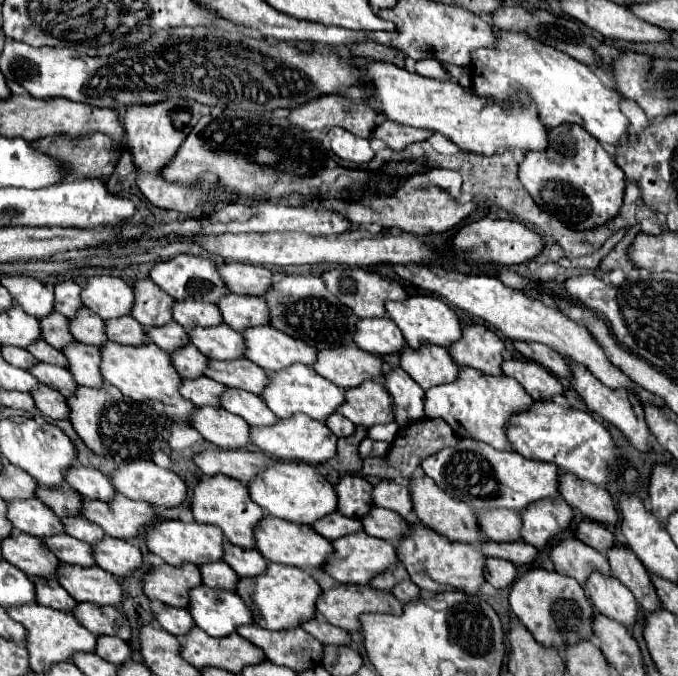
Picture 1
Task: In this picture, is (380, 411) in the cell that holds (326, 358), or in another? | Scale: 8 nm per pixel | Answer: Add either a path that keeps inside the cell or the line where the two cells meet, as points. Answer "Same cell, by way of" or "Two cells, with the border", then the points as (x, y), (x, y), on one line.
Two cells, with the border (344, 389), (356, 387), (357, 385), (361, 385), (361, 383), (364, 383), (368, 380), (373, 380), (377, 383), (384, 384)

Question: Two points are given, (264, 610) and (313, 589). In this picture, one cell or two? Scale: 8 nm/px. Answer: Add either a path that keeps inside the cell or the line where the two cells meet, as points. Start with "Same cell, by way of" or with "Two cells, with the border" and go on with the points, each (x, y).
Same cell, by way of (276, 598)

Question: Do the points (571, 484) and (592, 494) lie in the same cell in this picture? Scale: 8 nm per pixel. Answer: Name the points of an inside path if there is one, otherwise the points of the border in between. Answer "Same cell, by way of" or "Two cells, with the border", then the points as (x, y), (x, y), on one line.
Same cell, by way of (573, 496), (590, 496)

